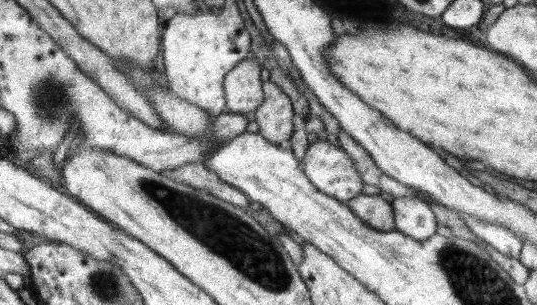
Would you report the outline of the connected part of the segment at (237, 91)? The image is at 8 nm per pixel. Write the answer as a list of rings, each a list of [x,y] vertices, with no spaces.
[[[243,59],[224,77],[226,107],[231,113],[255,111],[264,100],[261,66],[253,59]]]

